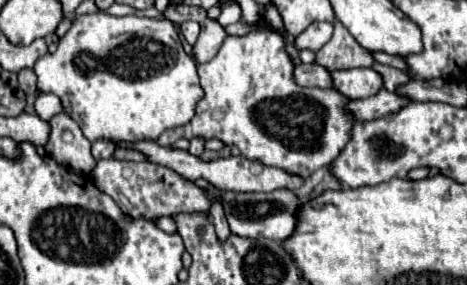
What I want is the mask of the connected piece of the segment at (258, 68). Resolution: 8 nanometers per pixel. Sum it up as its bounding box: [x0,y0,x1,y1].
[158,30,356,178]

